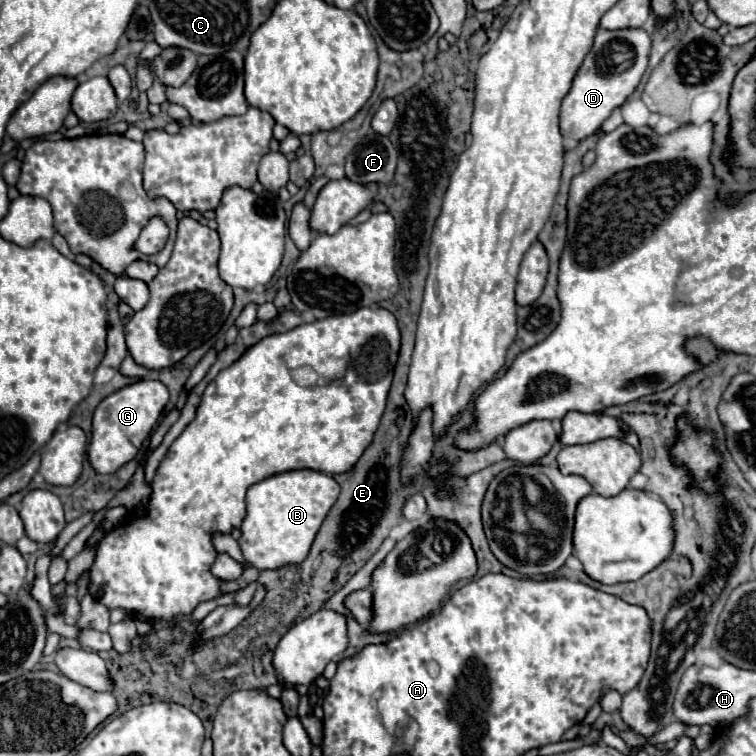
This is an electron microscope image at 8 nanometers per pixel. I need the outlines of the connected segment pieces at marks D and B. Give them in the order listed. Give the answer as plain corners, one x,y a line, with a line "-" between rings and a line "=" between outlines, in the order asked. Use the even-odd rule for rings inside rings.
599,29
597,31
593,49
585,57
585,63
581,65
579,73
575,75
571,91
567,93
567,97
563,99
563,105
561,105
561,123
559,125
561,125
563,137
575,139
575,141
585,139
587,135
591,135
593,131
597,131
601,127
601,123
611,115
611,111
615,107
623,105
623,101
639,85
643,71
647,69
649,49
651,49
651,35
645,29
615,29
615,31
-
611,49
613,51
631,51
631,59
625,59
623,63
615,65
611,71
609,69
601,71
597,61
603,55
603,51
611,51
=
313,469
287,471
251,485
247,489
247,515
239,527
241,537
237,541
245,561
259,571
303,561
325,513
329,513
333,501
337,501
337,493
337,481
331,475

